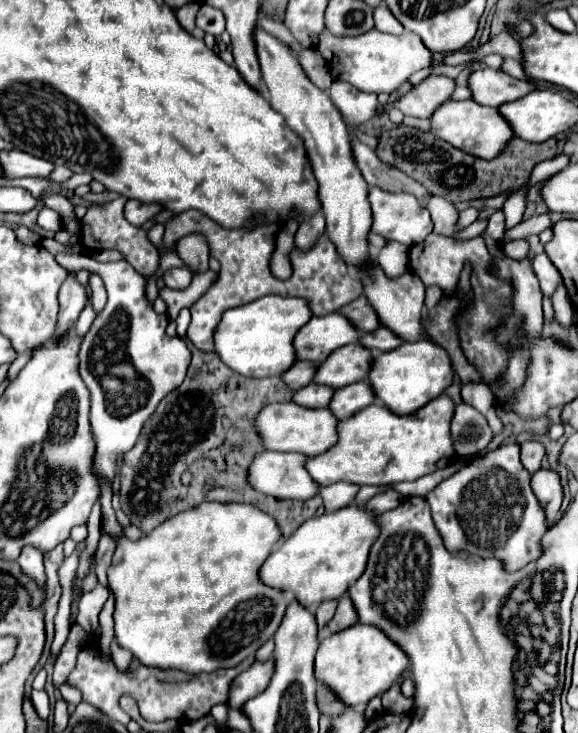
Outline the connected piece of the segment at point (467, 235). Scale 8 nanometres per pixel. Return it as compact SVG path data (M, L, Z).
M476 220L473 224L463 229L452 238L456 241L462 241L479 236L486 228L488 220Z

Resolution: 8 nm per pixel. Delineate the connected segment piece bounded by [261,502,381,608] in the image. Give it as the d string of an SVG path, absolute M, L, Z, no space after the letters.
M355 502L335 512L315 516L271 552L261 568L261 580L283 592L291 590L305 608L319 604L319 600L339 598L365 572L369 550L379 534L377 514L365 506L357 508Z

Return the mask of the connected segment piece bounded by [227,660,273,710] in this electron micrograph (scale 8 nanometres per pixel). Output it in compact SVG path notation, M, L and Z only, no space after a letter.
M267 660L265 664L255 662L249 670L245 670L243 674L239 674L229 688L229 698L227 698L227 706L239 710L249 698L261 694L273 674L273 660Z

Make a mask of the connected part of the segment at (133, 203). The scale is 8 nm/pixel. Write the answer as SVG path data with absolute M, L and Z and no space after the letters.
M129 200L125 204L125 218L133 226L143 226L147 220L151 220L161 208L157 204L139 204L137 200Z

